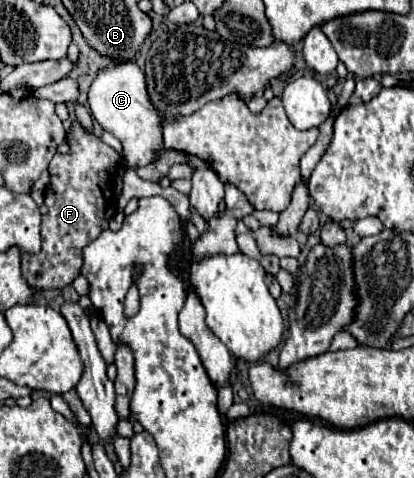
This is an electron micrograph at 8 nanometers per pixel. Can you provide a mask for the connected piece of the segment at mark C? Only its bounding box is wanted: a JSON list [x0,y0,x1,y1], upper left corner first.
[88,62,164,168]

